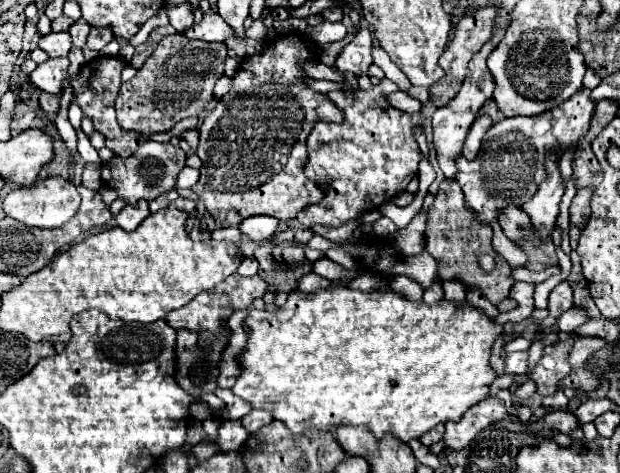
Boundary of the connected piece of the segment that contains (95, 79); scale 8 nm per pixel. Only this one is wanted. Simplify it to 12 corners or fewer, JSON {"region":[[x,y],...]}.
{"region":[[96,57],[72,81],[74,101],[118,157],[144,141],[168,143],[171,131],[128,133],[116,121],[120,57]]}

